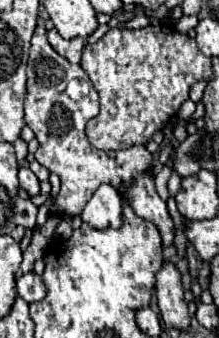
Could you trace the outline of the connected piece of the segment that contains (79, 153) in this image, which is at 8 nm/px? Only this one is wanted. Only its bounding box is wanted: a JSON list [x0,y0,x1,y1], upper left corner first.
[24,24,152,220]

